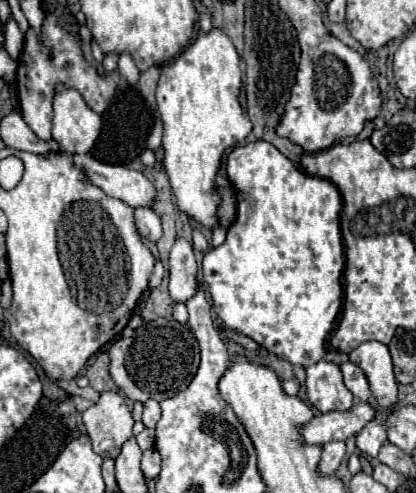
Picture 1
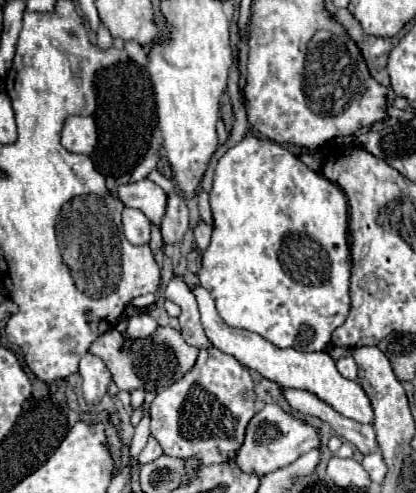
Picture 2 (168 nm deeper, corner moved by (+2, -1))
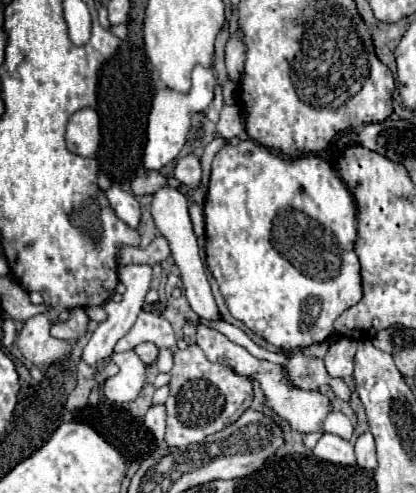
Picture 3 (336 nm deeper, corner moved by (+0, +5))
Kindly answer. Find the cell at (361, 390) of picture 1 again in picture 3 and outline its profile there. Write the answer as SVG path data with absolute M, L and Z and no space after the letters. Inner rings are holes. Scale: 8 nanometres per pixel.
M341 338L331 344L325 360L325 368L331 376L349 378L353 374L353 358L357 350L357 340L353 338Z

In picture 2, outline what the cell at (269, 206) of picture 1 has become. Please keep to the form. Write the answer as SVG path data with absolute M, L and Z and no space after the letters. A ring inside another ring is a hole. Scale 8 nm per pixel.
M247 136L233 148L229 148L217 162L215 176L213 176L213 188L209 192L211 196L211 210L213 210L213 236L209 248L203 252L199 282L203 288L209 290L209 294L215 298L217 310L221 318L235 328L243 328L249 332L255 332L269 340L277 348L295 348L297 352L321 352L327 348L331 334L337 326L341 326L349 314L351 298L349 298L349 276L351 276L351 250L349 250L349 236L347 236L347 196L337 188L337 184L329 182L323 174L311 170L305 166L297 156L293 156L287 148L283 148L277 142L271 142L267 138Z

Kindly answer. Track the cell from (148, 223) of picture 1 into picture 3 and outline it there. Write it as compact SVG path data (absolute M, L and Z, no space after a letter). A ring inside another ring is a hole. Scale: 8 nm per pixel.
M111 186L107 192L107 198L115 210L115 214L129 226L129 228L137 228L141 224L141 208L139 202L135 200L135 196L131 192L121 190L119 186Z

